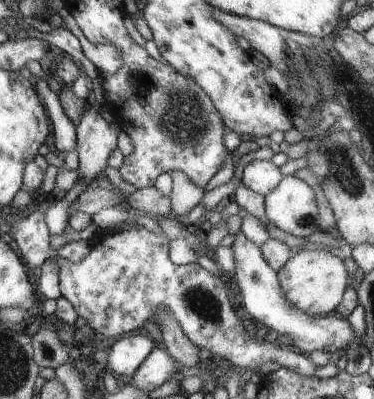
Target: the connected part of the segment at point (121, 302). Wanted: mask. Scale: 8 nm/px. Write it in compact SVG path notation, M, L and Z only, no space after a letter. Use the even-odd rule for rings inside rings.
M143 226L135 229L125 229L117 233L103 233L99 230L97 236L91 241L89 253L79 262L72 263L65 258L57 259L60 275L60 292L67 301L73 305L79 317L87 321L87 331L100 333L103 337L117 337L125 333L133 334L133 331L143 328L145 323L155 321L155 317L161 311L167 311L179 325L183 333L191 343L200 347L204 354L221 357L229 361L236 369L242 369L247 374L255 373L253 369L259 369L261 365L273 361L281 367L289 368L301 377L313 377L317 373L318 365L315 365L308 354L297 353L291 349L285 349L282 345L267 343L267 341L255 341L247 331L243 321L233 311L233 305L229 303L229 291L227 287L217 279L217 275L211 275L207 269L203 269L197 263L175 265L169 257L169 241L166 235L157 235Z

